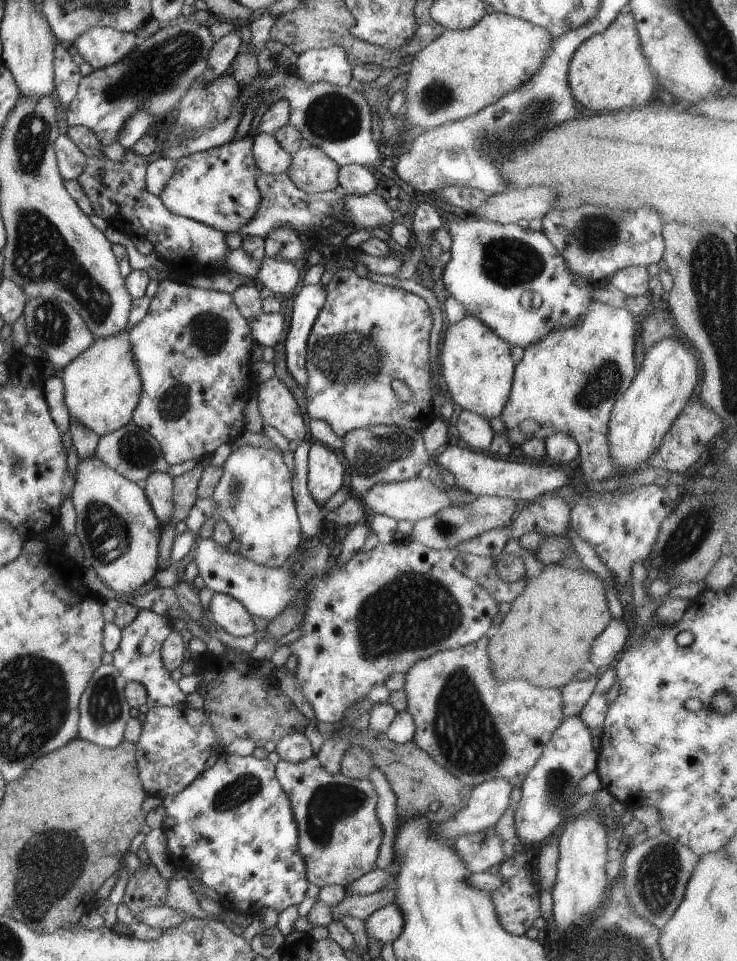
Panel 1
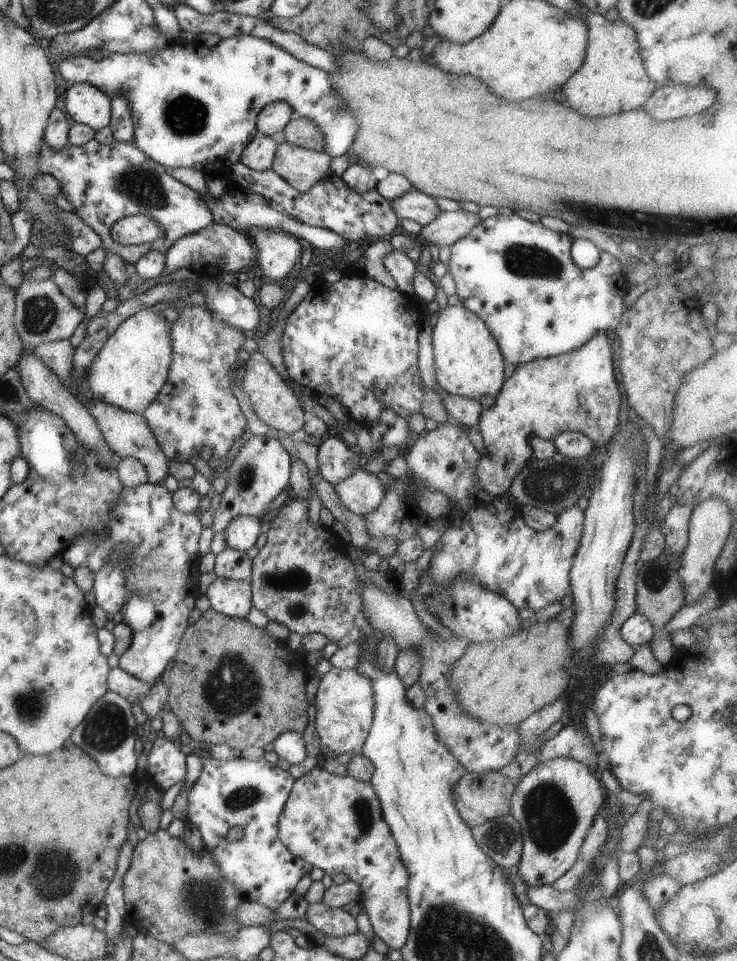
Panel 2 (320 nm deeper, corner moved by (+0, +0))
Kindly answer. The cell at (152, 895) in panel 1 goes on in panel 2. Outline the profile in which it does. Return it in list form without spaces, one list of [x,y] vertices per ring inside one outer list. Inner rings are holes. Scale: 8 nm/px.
[[[161,828],[155,832],[149,832],[143,840],[139,840],[131,854],[131,864],[121,878],[122,896],[124,904],[123,922],[135,928],[137,935],[149,935],[158,942],[171,944],[179,940],[185,934],[225,934],[227,938],[233,936],[240,928],[235,918],[235,906],[243,901],[237,888],[223,880],[219,874],[219,868],[215,864],[215,858],[207,852],[191,852],[182,840],[167,834],[167,830]]]

